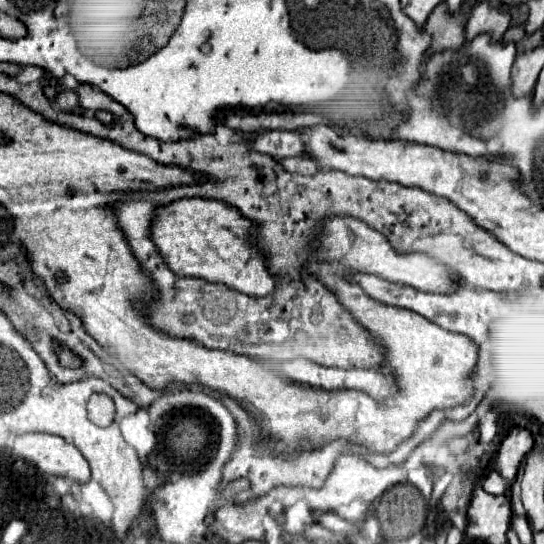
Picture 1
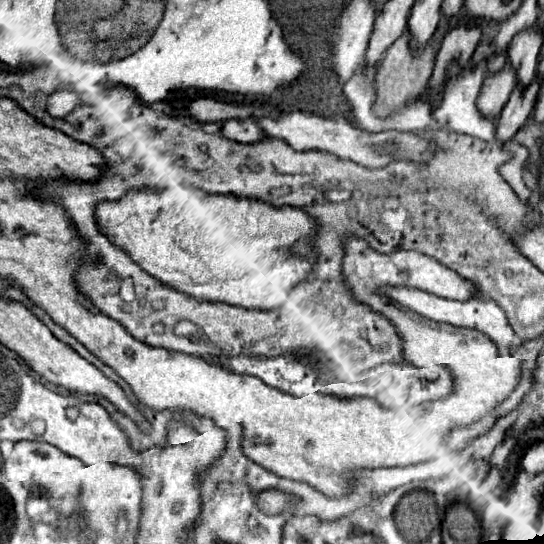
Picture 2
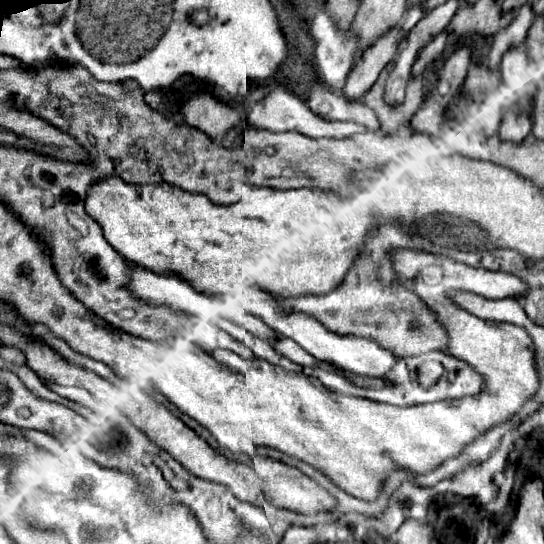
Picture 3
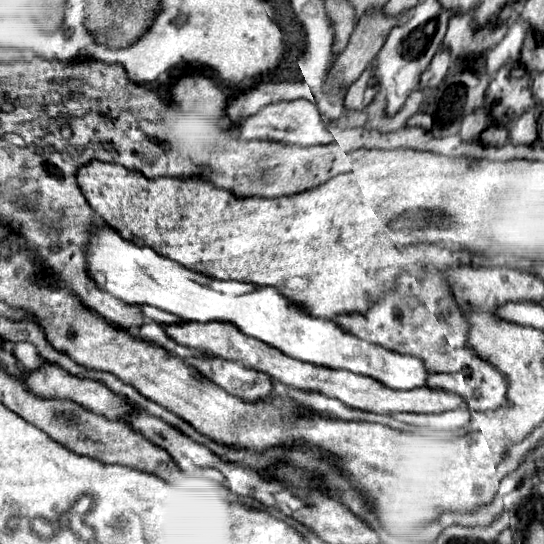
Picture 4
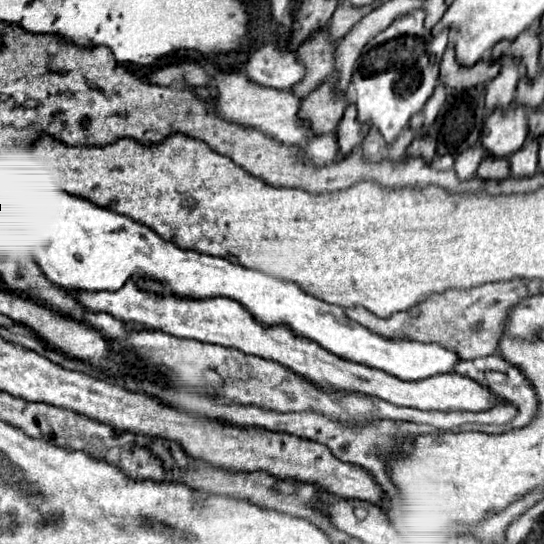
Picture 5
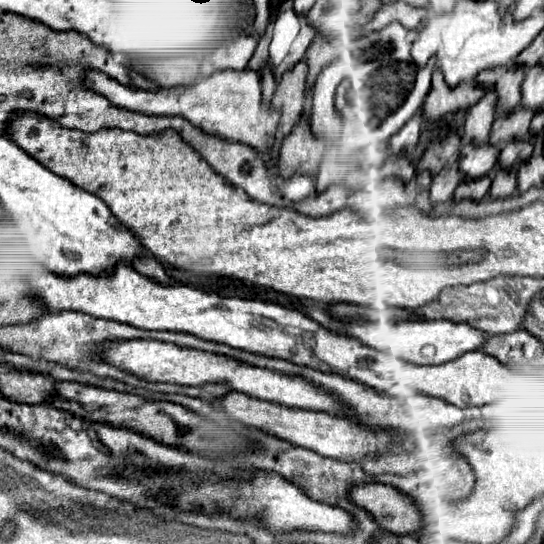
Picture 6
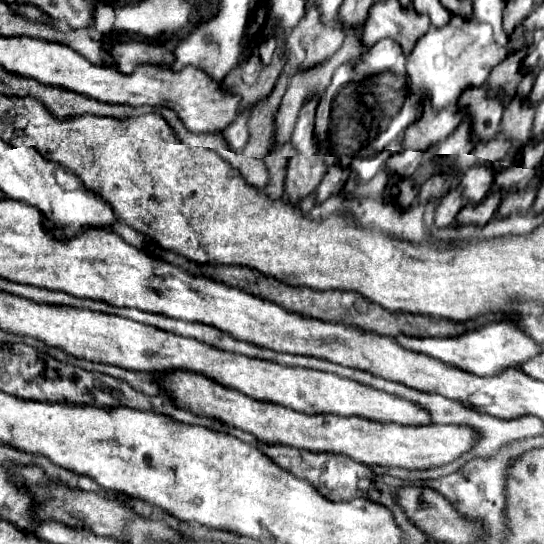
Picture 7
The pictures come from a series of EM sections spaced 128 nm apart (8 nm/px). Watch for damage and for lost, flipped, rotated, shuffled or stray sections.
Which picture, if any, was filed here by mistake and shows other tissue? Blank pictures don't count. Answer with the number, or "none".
none

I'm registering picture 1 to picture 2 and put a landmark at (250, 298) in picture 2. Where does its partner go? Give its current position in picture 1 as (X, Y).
(257, 292)

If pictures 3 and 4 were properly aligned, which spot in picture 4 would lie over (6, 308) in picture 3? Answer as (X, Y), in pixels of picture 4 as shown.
(23, 300)

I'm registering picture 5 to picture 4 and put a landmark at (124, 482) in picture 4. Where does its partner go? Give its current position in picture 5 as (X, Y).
(114, 476)

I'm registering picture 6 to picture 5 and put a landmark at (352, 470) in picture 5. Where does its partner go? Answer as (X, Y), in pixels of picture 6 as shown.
(352, 485)

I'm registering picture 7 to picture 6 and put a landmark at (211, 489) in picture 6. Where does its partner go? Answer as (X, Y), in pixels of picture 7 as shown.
(226, 486)

